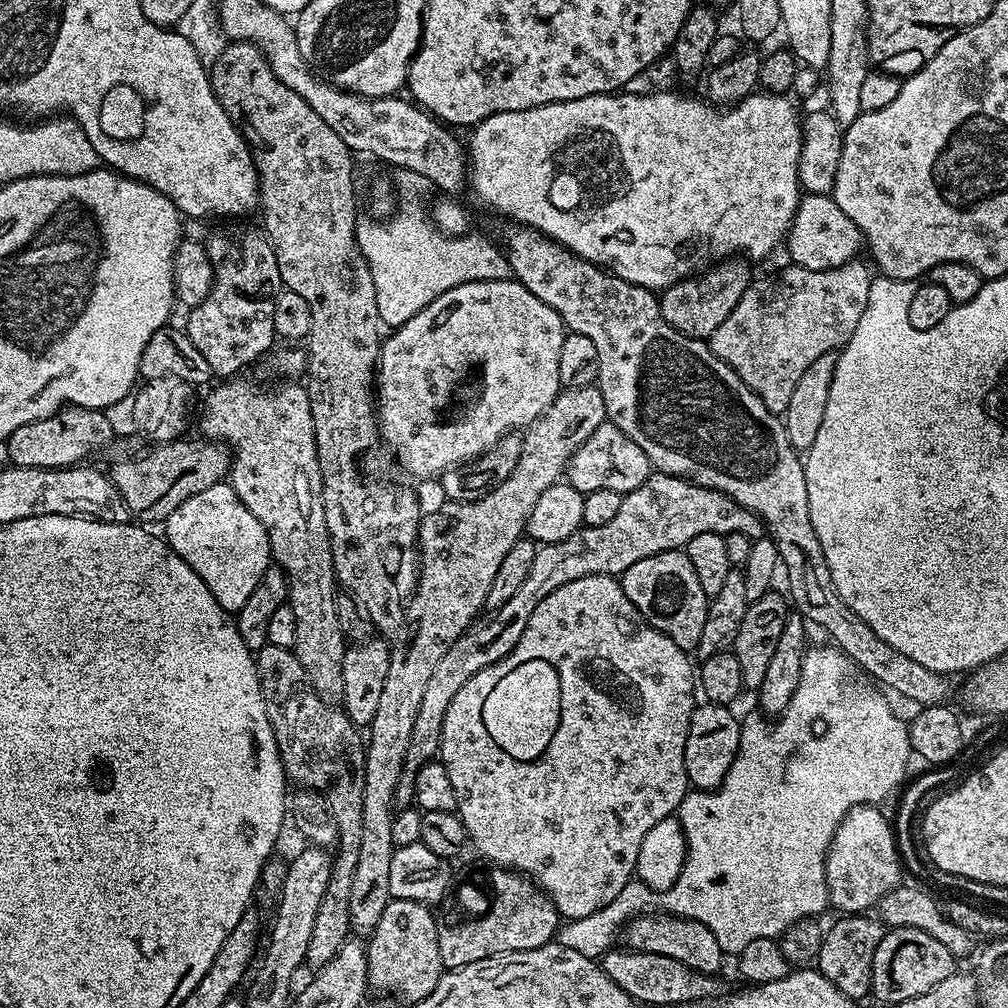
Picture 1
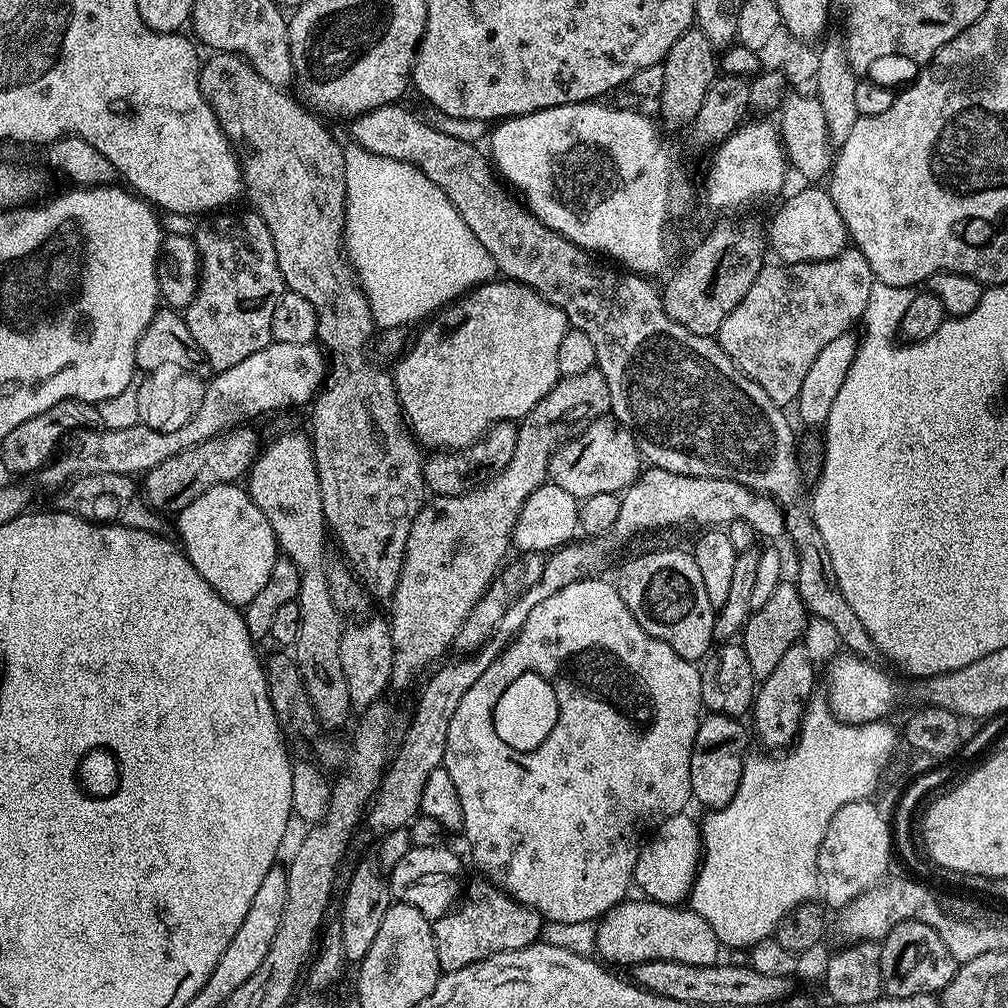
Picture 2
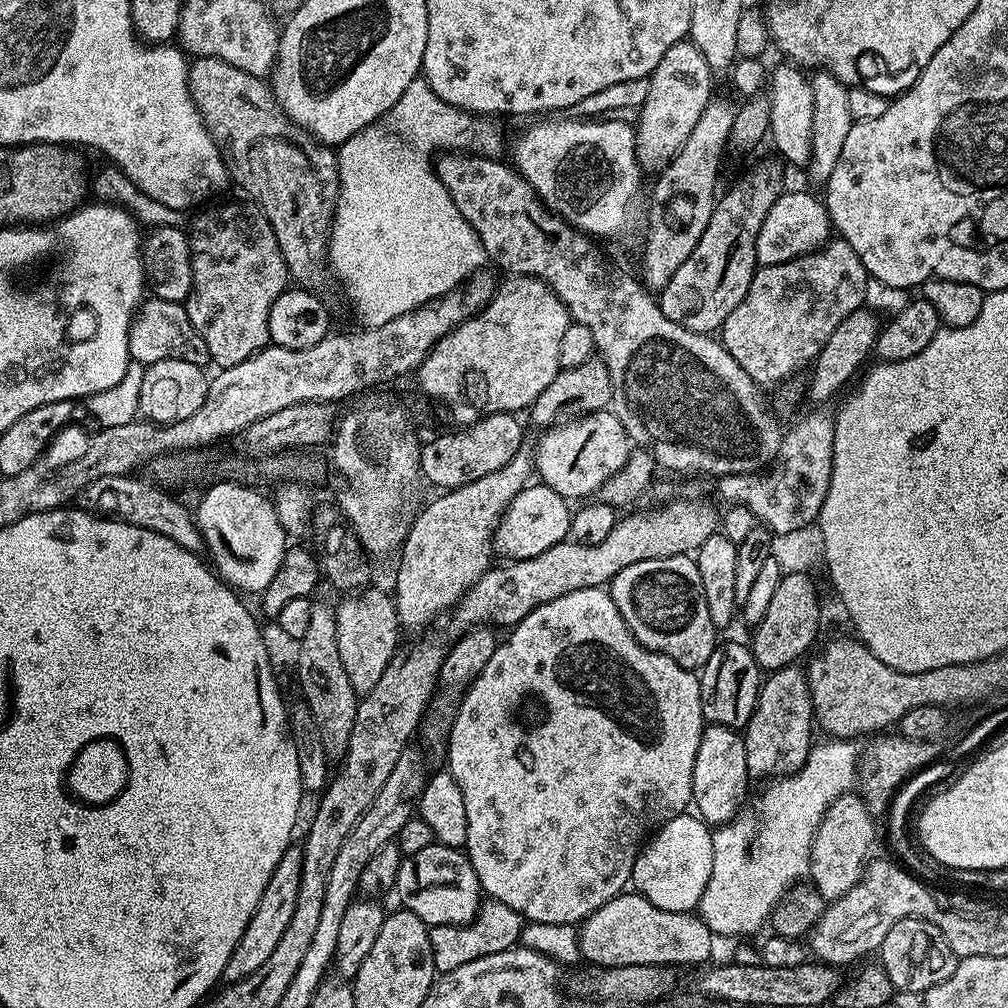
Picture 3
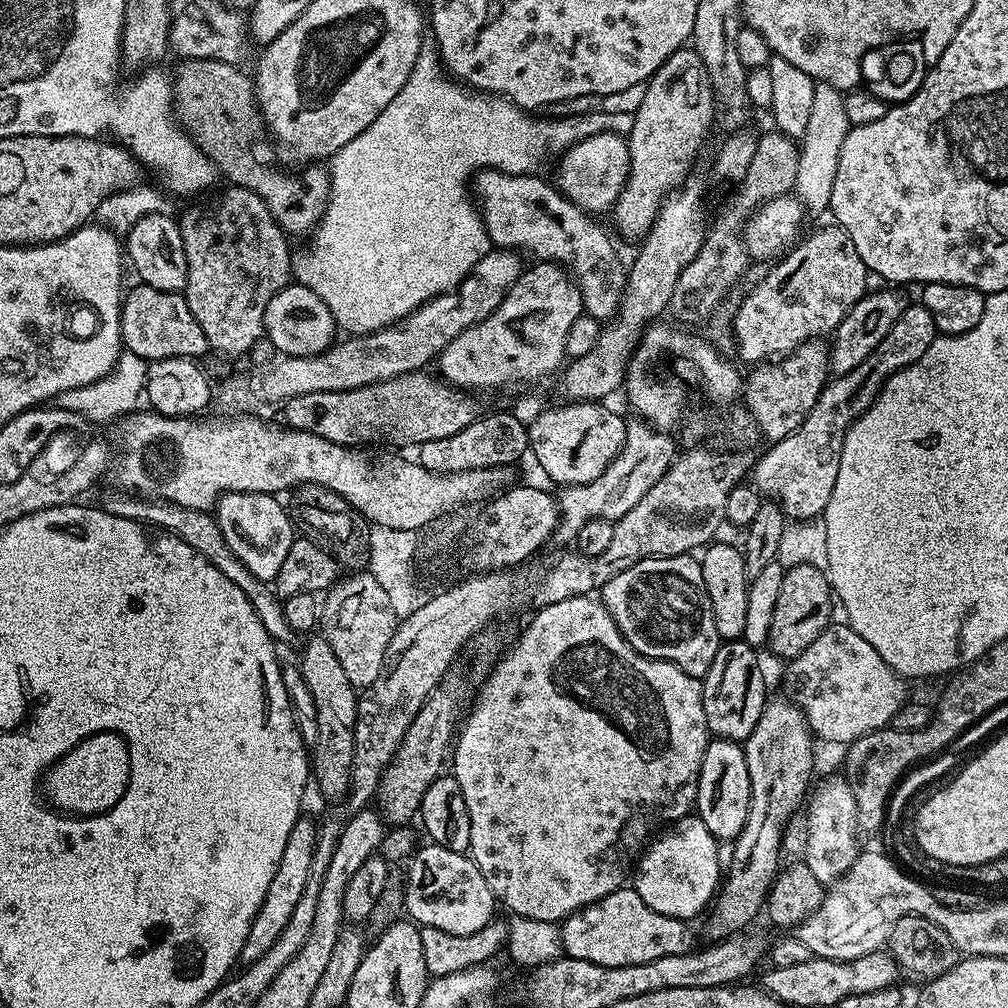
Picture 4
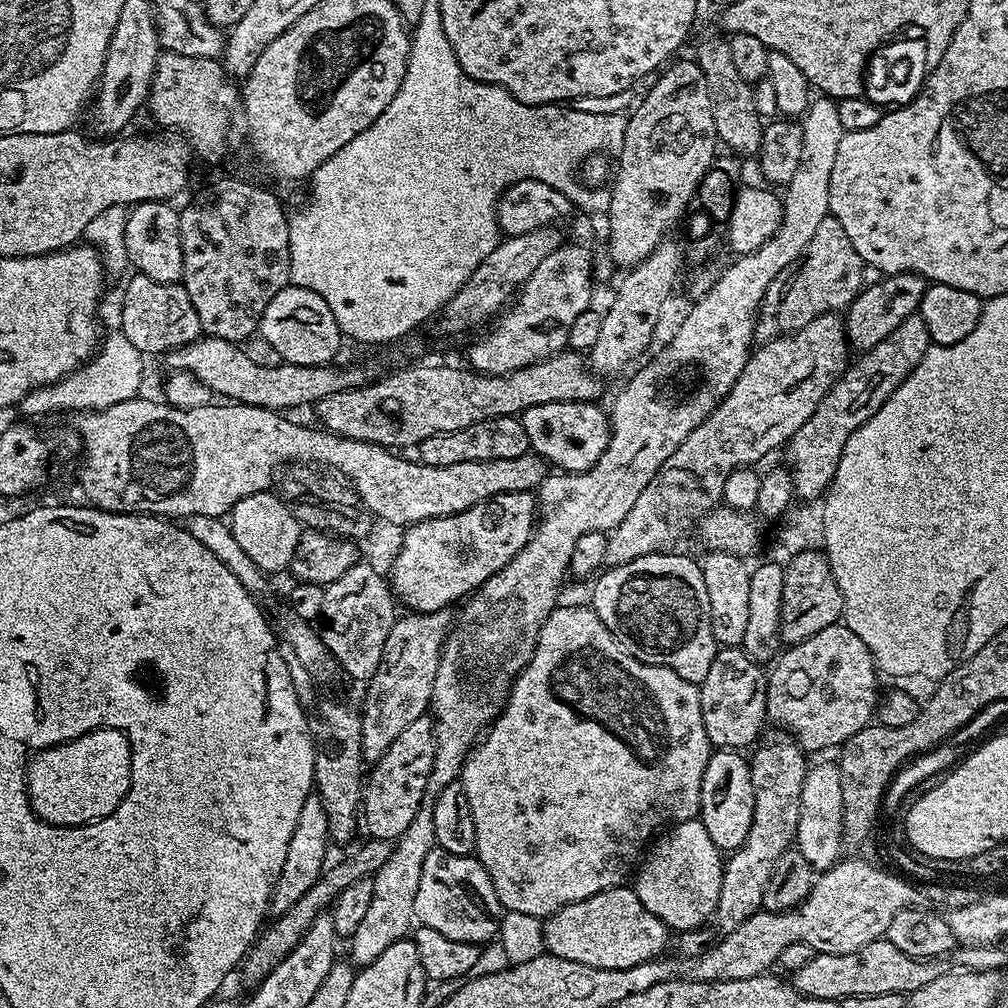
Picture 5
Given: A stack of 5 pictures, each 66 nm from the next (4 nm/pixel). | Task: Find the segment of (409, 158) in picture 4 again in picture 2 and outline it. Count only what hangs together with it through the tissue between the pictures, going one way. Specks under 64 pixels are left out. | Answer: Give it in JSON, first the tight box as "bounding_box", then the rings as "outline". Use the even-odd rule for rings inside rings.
{"bounding_box":[344,143,497,329],"outline":[[[349,143],[345,147],[344,161],[346,162],[344,250],[348,261],[352,264],[352,269],[356,271],[356,277],[360,279],[360,284],[364,287],[364,293],[368,295],[372,322],[377,329],[404,328],[409,326],[408,324],[414,323],[415,320],[421,319],[420,321],[423,321],[425,318],[439,312],[441,308],[453,303],[457,298],[465,295],[469,290],[489,283],[497,275],[496,263],[494,258],[490,258],[486,246],[482,246],[482,242],[478,242],[478,238],[474,238],[474,230],[470,230],[470,226],[466,226],[466,222],[462,222],[462,214],[458,214],[458,210],[450,202],[450,198],[446,198],[446,194],[442,194],[442,190],[438,190],[438,186],[434,186],[434,182],[430,182],[430,178],[426,178],[426,174],[422,174],[422,170],[418,170],[413,164],[407,164],[401,160],[384,158],[382,154],[374,154],[370,150],[360,148],[353,143]]]}

